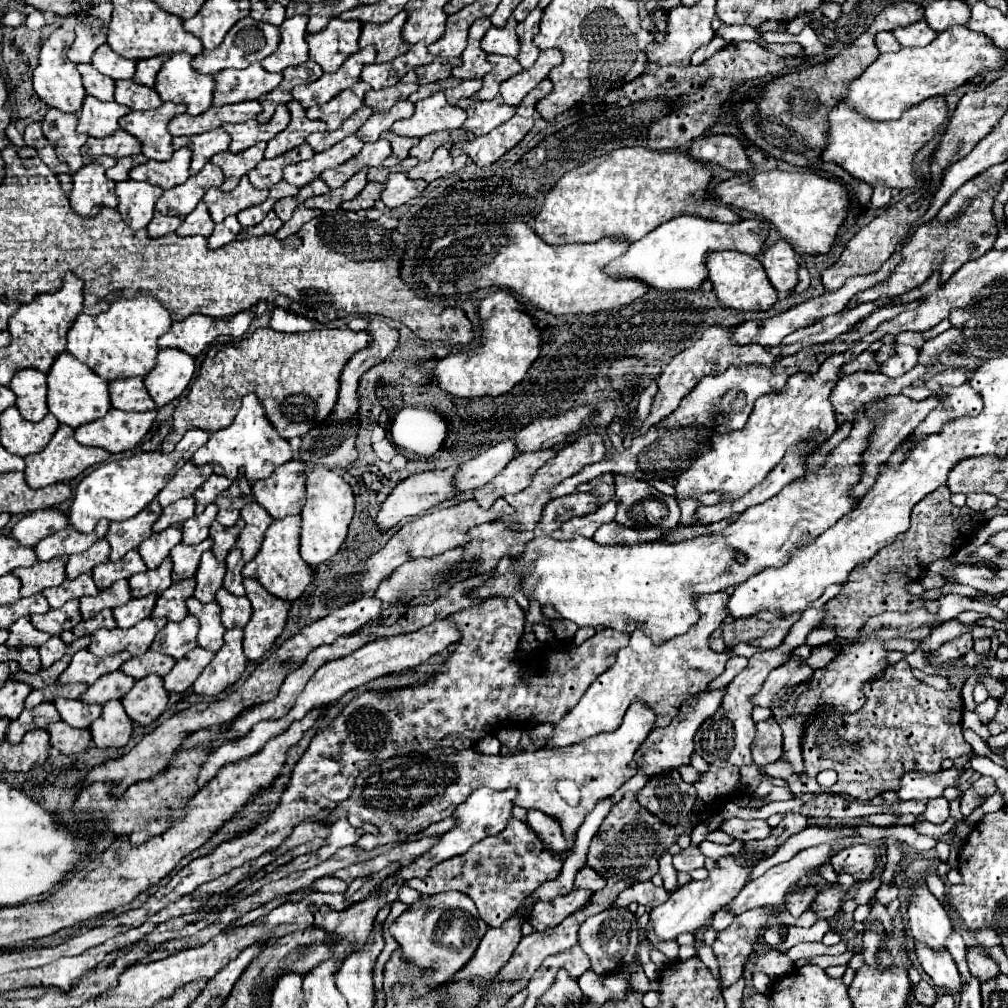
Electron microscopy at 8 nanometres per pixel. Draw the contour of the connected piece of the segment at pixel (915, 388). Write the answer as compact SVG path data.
M910 385L910 387L904 387L902 393L904 393L906 397L910 397L910 399L916 399L916 401L922 401L922 399L928 399L928 397L934 395L934 391L926 389L926 387L922 387L922 385Z

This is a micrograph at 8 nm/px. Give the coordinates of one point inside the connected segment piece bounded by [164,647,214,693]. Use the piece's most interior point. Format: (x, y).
(180, 679)

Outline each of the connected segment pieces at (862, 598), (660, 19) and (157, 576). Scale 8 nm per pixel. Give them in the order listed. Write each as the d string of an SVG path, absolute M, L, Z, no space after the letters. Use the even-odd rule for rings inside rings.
M938 487L938 491L932 491L930 495L926 495L926 499L922 499L922 503L918 503L918 507L914 507L912 527L906 533L898 535L898 539L890 547L878 551L878 555L874 555L874 559L866 567L860 567L850 575L850 581L842 587L842 591L826 603L824 617L818 627L830 625L836 629L838 637L854 639L872 617L882 615L886 611L906 613L910 609L924 607L935 614L938 611L938 603L922 601L922 597L912 595L906 585L918 581L930 563L948 559L962 545L970 543L982 523L986 523L986 517L982 513L972 511L970 507L954 507L950 503L948 487Z
M654 9L650 13L650 19L654 23L654 27L660 31L660 33L666 33L668 31L668 15L664 9Z
M166 557L166 561L158 569L154 569L154 571L148 569L144 573L132 575L128 579L130 587L132 587L132 595L134 597L146 597L148 593L162 593L162 591L166 591L172 585L170 573L172 573L172 559Z

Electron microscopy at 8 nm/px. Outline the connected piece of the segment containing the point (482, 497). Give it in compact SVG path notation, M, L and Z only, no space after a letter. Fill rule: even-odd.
M554 449L516 455L490 483L486 483L486 487L474 491L474 499L480 503L480 507L490 509L498 497L520 493L530 485L532 475L538 471L538 467L542 467L552 457L556 457Z

